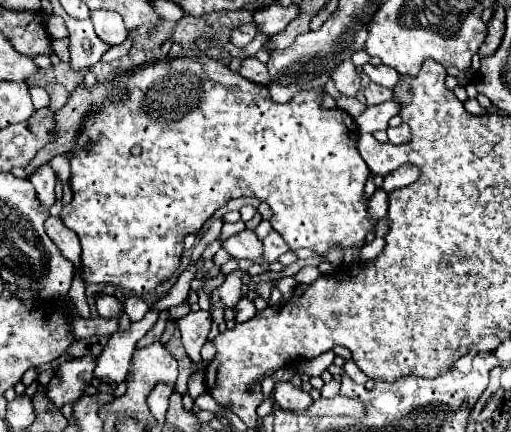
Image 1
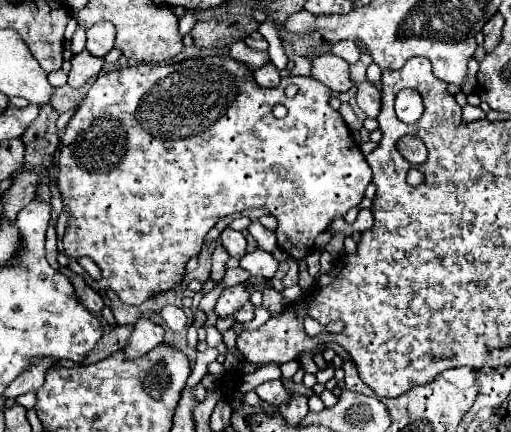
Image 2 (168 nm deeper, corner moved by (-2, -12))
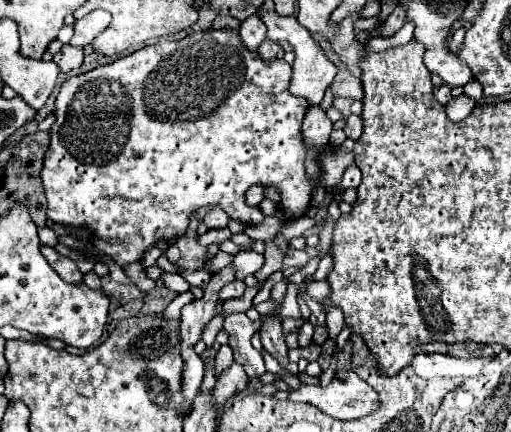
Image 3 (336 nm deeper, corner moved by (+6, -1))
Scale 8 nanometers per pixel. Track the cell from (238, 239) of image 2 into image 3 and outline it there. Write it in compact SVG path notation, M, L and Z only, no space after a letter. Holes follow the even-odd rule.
M212 207L212 209L206 213L204 223L206 223L210 229L220 229L220 227L226 227L226 225L228 225L228 217L226 217L226 213L224 213L220 207Z

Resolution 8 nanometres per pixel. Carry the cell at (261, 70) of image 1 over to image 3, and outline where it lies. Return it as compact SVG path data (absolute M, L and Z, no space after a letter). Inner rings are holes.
M266 39L266 41L260 45L258 53L260 53L260 57L262 57L264 61L270 61L270 59L274 59L274 57L282 59L282 55L284 55L284 49L280 47L280 43L278 43L278 41Z

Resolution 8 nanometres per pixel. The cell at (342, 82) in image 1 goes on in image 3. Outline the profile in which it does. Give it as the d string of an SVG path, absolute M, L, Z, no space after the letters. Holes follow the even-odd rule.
M260 11L260 17L264 21L264 25L268 27L268 39L280 39L280 41L288 41L294 47L296 53L296 61L292 65L292 79L290 79L290 93L296 97L306 99L310 105L318 105L324 97L324 91L328 89L330 81L336 75L336 65L332 61L328 61L328 57L322 53L322 49L314 43L310 31L306 27L302 27L294 15L278 15L276 11Z

